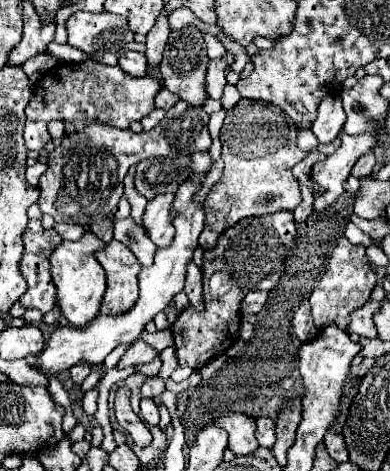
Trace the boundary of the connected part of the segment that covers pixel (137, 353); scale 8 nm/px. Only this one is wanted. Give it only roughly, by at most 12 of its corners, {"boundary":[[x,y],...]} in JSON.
{"boundary":[[139,339],[115,367],[125,369],[153,361],[157,351]]}

